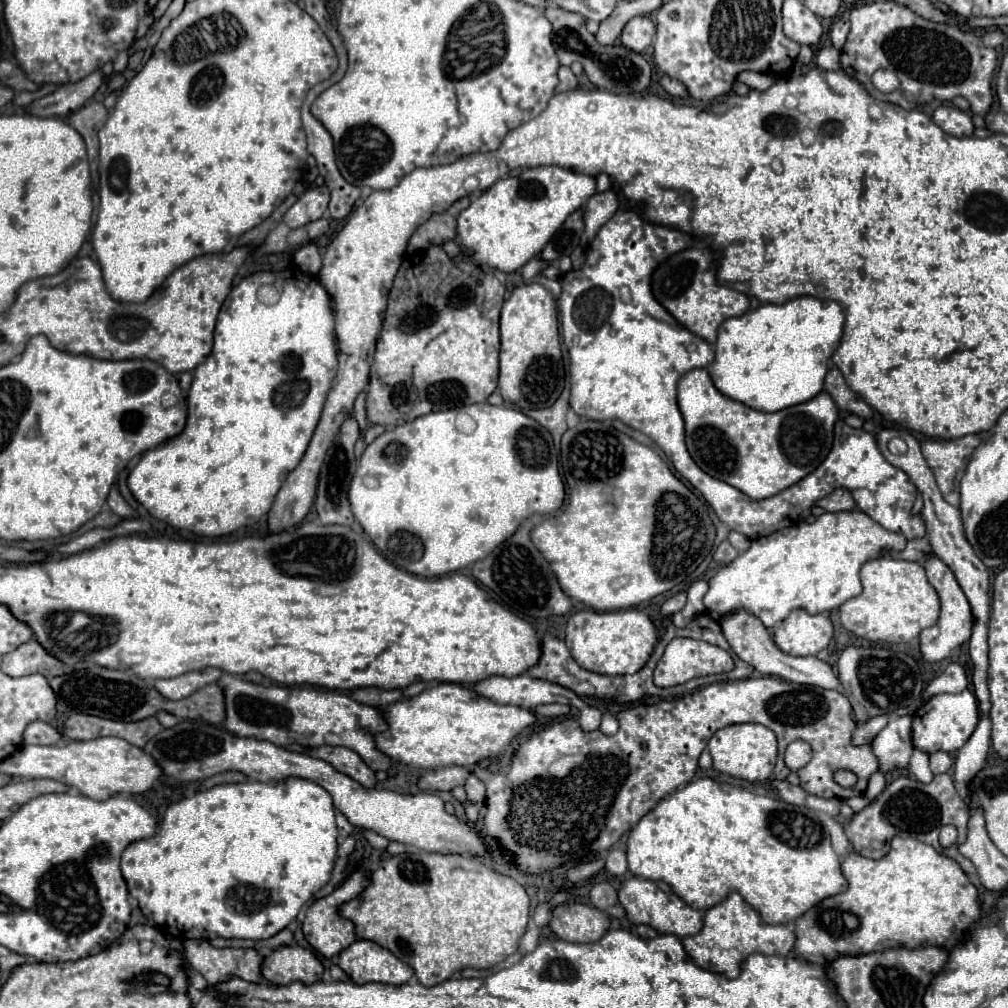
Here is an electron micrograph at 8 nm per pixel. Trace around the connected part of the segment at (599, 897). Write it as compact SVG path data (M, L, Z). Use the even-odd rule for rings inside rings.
M607 881L593 885L589 891L589 901L593 907L607 911L611 917L625 917L623 907L617 903L617 889Z

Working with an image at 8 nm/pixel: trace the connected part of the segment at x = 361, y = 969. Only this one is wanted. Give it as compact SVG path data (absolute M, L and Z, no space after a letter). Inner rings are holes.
M355 941L339 955L339 967L353 983L389 983L401 985L413 977L413 969L399 961L389 949L373 941Z

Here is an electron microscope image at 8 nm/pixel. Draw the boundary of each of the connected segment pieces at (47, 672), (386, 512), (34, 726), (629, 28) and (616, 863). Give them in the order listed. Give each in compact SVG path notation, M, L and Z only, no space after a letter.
M31 639L17 647L11 653L1 657L1 671L9 677L23 677L33 673L43 673L45 677L57 677L65 665L59 659L53 659L47 651L41 651L41 645Z
M493 393L487 401L483 403L475 403L475 405L463 405L463 407L455 407L449 411L437 411L437 413L429 413L429 415L421 415L413 421L407 421L395 429L385 431L383 435L379 435L371 445L365 447L357 471L351 479L349 491L347 491L347 499L351 503L351 511L355 515L355 519L359 521L359 525L363 527L363 531L369 535L369 539L373 541L373 545L381 551L381 555L391 561L393 565L421 575L421 577L441 577L453 571L459 571L471 563L475 563L477 559L483 559L485 555L489 555L489 551L493 551L493 547L501 545L505 539L509 539L509 535L513 535L513 531L517 531L517 527L521 525L523 519L531 517L533 513L555 513L565 499L565 487L563 481L559 477L559 469L557 469L557 453L553 447L553 439L549 435L549 431L545 431L537 421L533 421L531 417L523 415L521 411L515 407L505 407L503 399L498 393Z
M33 721L23 733L23 743L27 745L55 745L61 739L59 731L45 721Z
M633 17L623 27L621 45L635 53L643 53L643 49L651 45L653 37L655 37L655 23L649 17Z
M611 849L607 855L605 855L605 869L615 875L615 877L621 877L627 873L627 863L625 863L625 849Z

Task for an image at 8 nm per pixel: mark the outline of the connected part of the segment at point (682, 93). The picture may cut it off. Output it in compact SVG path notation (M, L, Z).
M663 75L663 77L659 79L659 85L661 85L669 95L673 95L673 97L687 97L685 87L681 87L681 83L677 83L677 79L671 79L671 77Z

